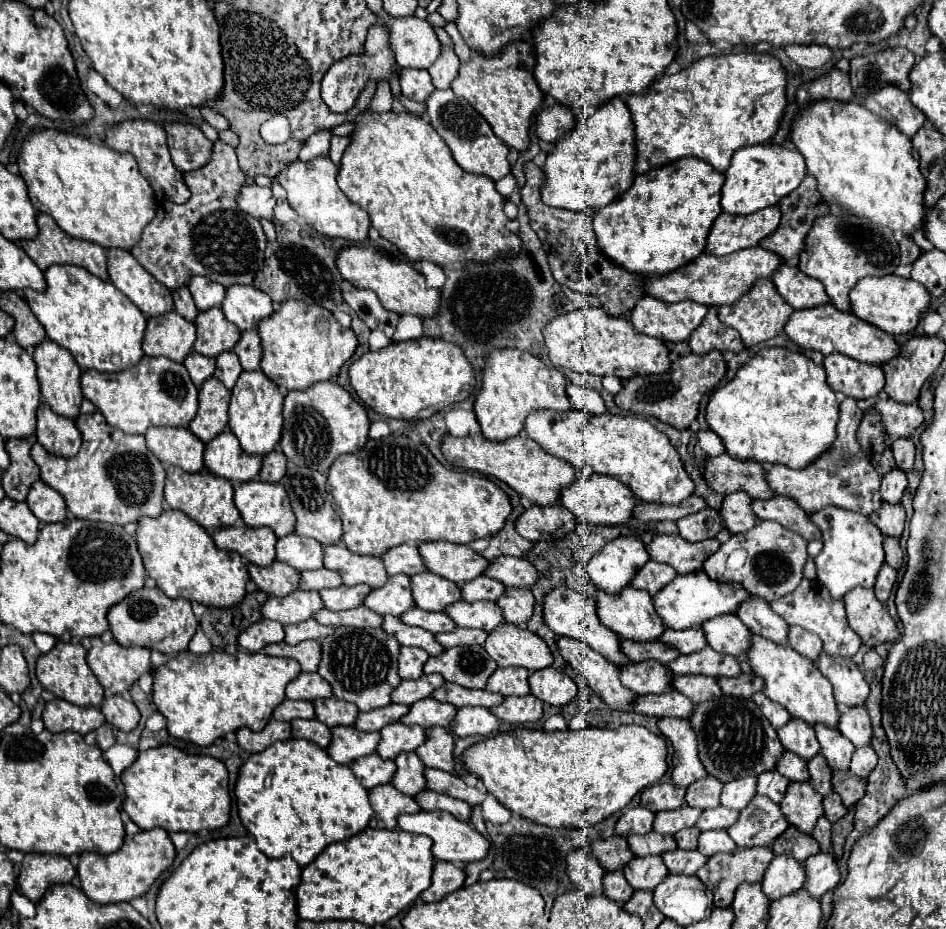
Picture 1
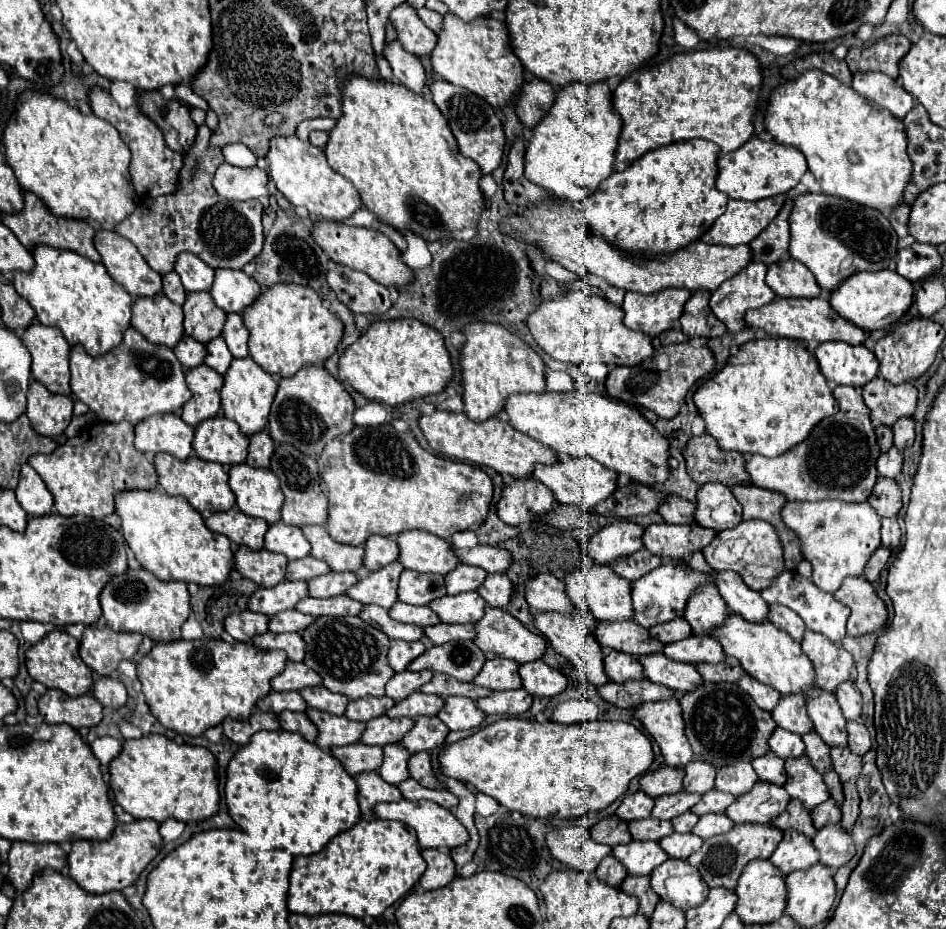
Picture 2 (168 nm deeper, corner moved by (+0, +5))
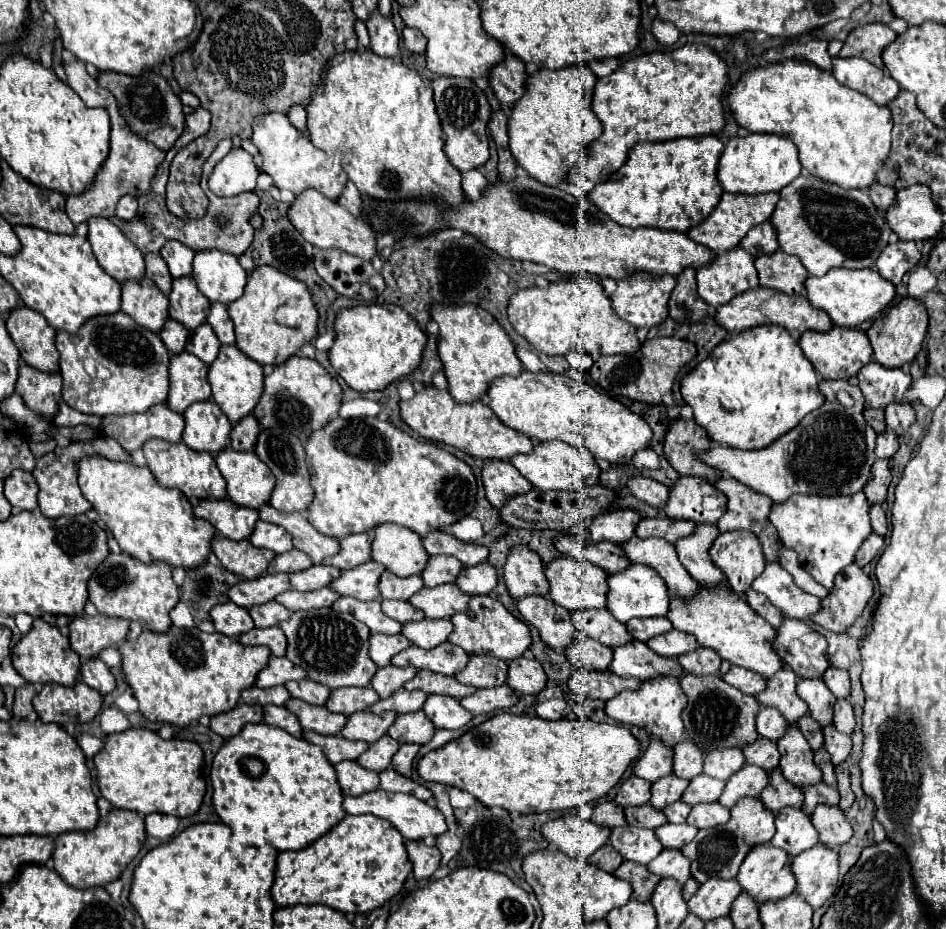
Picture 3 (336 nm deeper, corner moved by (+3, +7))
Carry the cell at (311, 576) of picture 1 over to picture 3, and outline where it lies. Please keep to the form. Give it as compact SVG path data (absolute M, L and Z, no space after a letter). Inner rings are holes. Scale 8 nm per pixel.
M292 549L288 553L282 553L282 555L276 555L276 559L268 565L268 573L298 573L302 569L308 569L312 567L312 559L304 553L304 551L298 551L298 549Z

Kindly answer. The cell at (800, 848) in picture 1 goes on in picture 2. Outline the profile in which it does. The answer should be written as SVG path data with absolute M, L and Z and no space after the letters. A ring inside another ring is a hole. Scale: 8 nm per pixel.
M791 799L789 805L787 805L787 809L783 811L783 815L775 817L771 823L775 827L779 827L781 831L787 829L787 827L795 827L795 829L803 831L809 837L815 835L815 827L813 827L811 815L809 815L809 811L803 807L803 803L799 799Z

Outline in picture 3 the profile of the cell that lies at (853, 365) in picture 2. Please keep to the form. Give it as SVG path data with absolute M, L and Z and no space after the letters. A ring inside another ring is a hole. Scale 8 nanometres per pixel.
M836 327L830 333L818 333L818 331L806 331L800 337L800 347L804 355L810 359L814 369L820 373L822 379L850 379L854 377L864 365L872 361L872 347L868 337L858 329L846 329Z

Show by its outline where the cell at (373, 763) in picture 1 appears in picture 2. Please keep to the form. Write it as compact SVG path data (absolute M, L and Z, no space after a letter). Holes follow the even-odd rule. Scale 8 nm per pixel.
M353 743L345 747L331 747L331 755L339 759L339 763L345 767L349 775L357 775L361 771L375 771L379 769L379 763L383 761L383 749L371 747L363 743Z

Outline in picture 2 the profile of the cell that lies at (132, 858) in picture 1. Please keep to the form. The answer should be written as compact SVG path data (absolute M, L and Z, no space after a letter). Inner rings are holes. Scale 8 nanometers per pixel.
M135 819L133 823L117 823L111 837L105 841L73 841L73 849L67 857L69 877L87 893L121 891L133 885L147 863L159 853L161 835L159 825L151 819Z

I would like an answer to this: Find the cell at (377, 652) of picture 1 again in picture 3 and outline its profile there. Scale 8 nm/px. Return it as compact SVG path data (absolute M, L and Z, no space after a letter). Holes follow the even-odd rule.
M324 607L310 611L294 611L290 619L280 623L280 629L288 637L286 657L294 665L300 665L316 683L322 683L330 689L368 687L372 677L376 675L376 663L368 657L370 629L348 613L338 613Z

